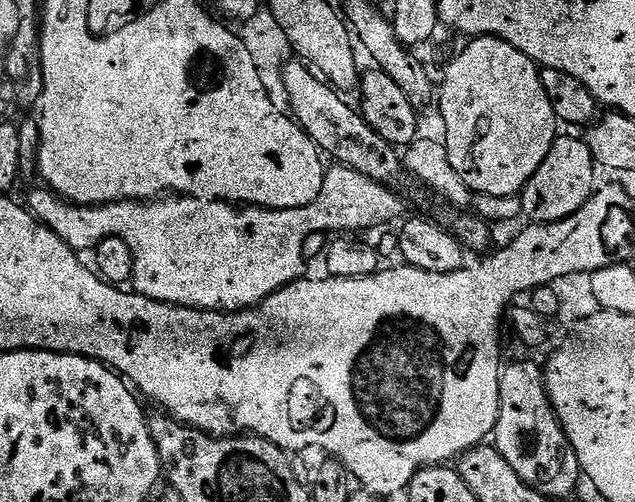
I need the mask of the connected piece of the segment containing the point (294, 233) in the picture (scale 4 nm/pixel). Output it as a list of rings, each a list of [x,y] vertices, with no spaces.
[[[339,164],[326,172],[321,194],[310,205],[298,209],[238,207],[227,201],[205,201],[202,197],[180,195],[166,195],[151,201],[116,201],[110,205],[74,205],[52,191],[41,189],[30,191],[27,208],[37,220],[55,231],[63,243],[78,251],[93,251],[104,240],[112,237],[122,240],[134,257],[131,285],[136,292],[168,305],[216,313],[252,309],[292,281],[302,280],[304,273],[301,272],[307,265],[303,243],[307,243],[309,236],[316,233],[349,235],[352,229],[377,229],[401,213],[401,201],[390,186],[375,183],[375,179],[367,179],[367,175],[359,175],[359,171]]]

